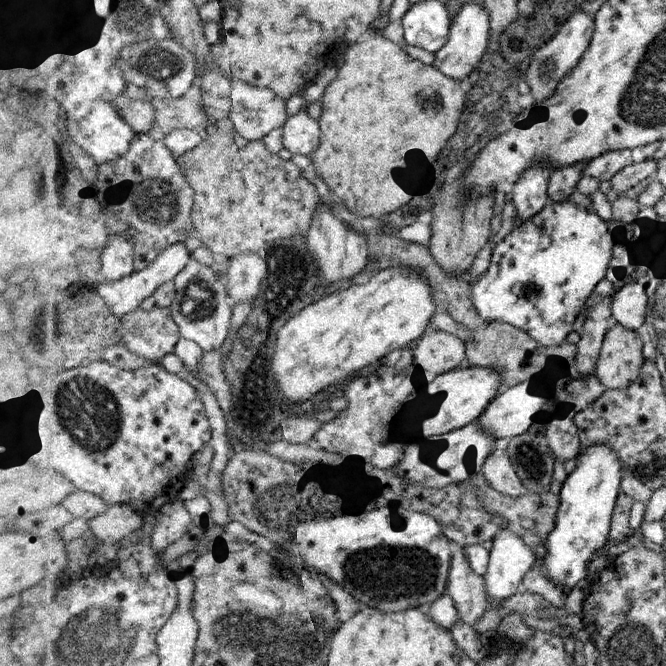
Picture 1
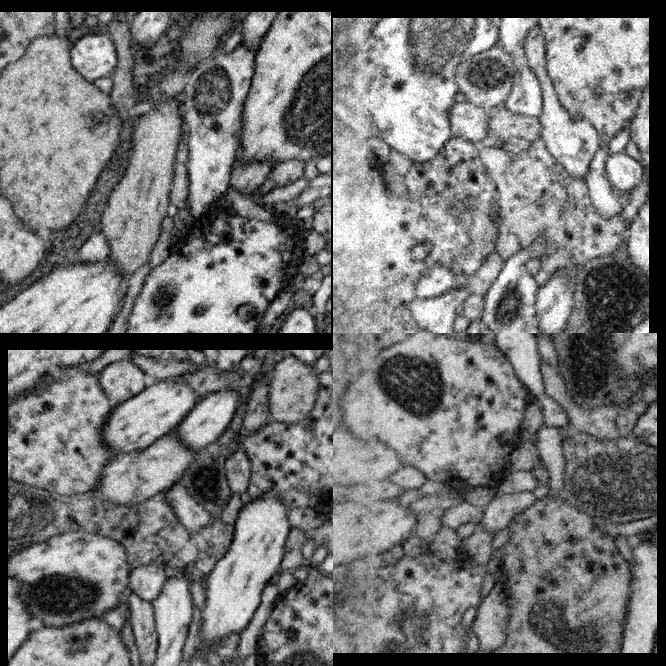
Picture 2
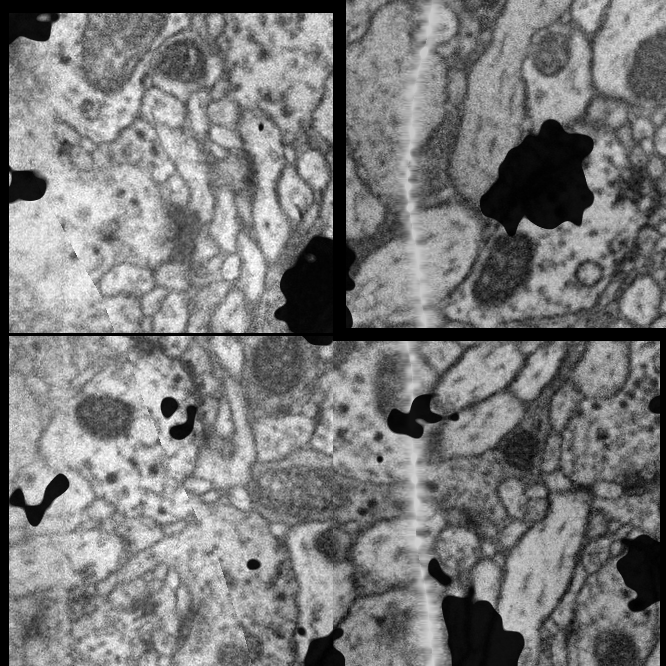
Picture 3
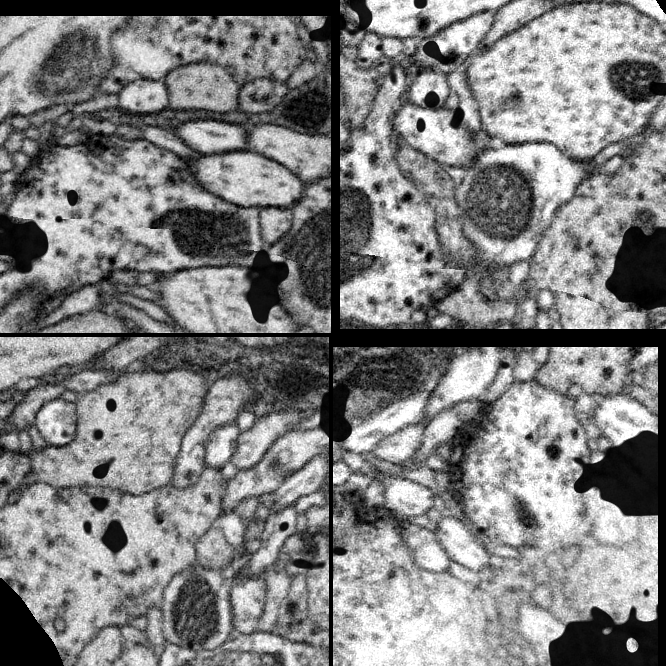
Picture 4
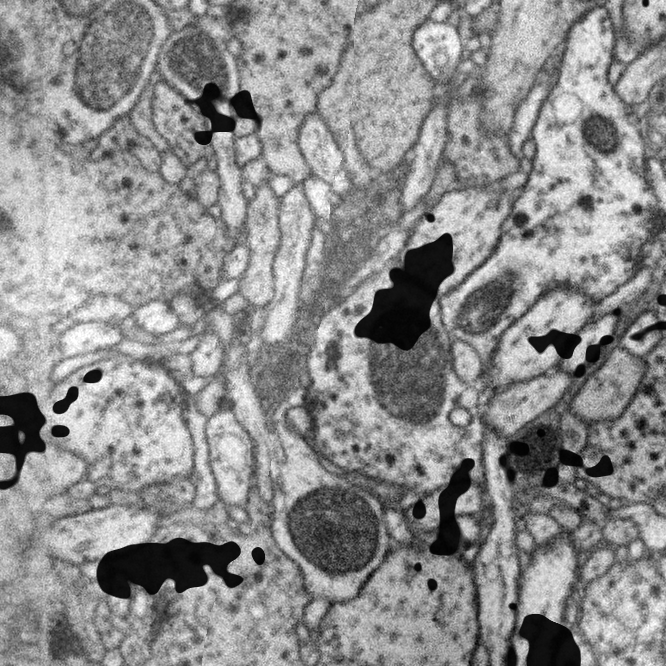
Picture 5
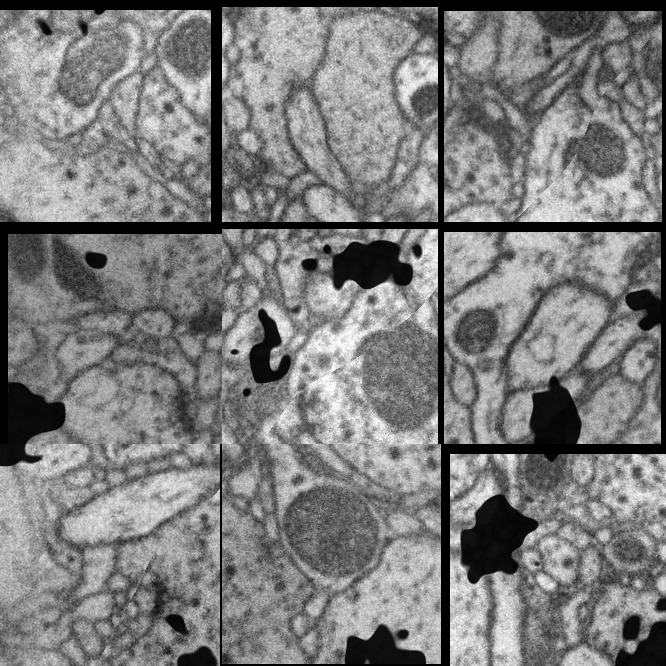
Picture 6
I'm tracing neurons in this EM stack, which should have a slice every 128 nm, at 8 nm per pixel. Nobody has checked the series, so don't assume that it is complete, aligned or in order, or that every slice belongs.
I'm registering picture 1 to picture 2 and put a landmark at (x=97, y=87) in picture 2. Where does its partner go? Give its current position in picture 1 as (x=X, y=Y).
(x=430, y=65)

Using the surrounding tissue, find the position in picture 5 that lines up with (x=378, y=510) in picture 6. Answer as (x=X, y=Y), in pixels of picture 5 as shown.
(x=379, y=506)

